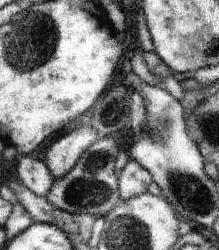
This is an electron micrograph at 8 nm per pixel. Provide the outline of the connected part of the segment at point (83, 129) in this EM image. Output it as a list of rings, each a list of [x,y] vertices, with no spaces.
[[[89,123],[79,125],[71,133],[57,139],[45,155],[45,165],[49,167],[54,179],[67,177],[69,171],[79,161],[79,157],[85,153],[85,149],[95,141],[97,141],[97,131]]]

